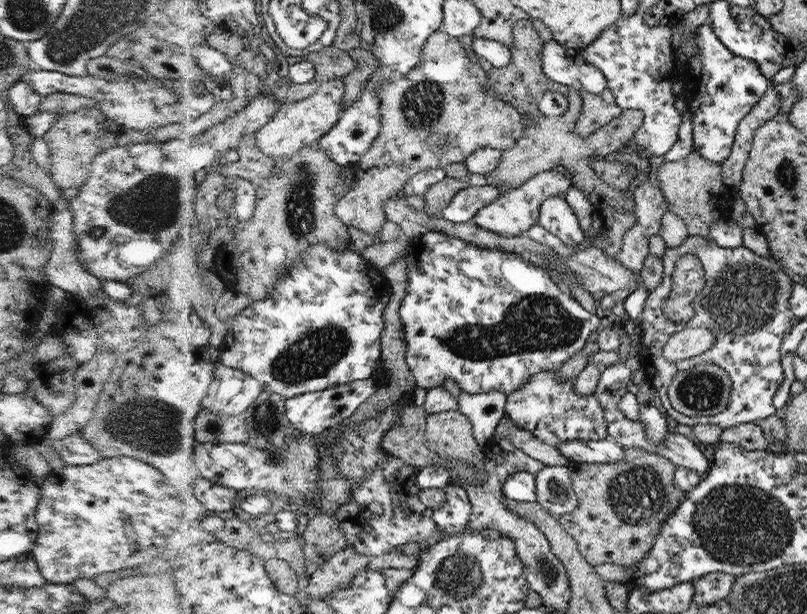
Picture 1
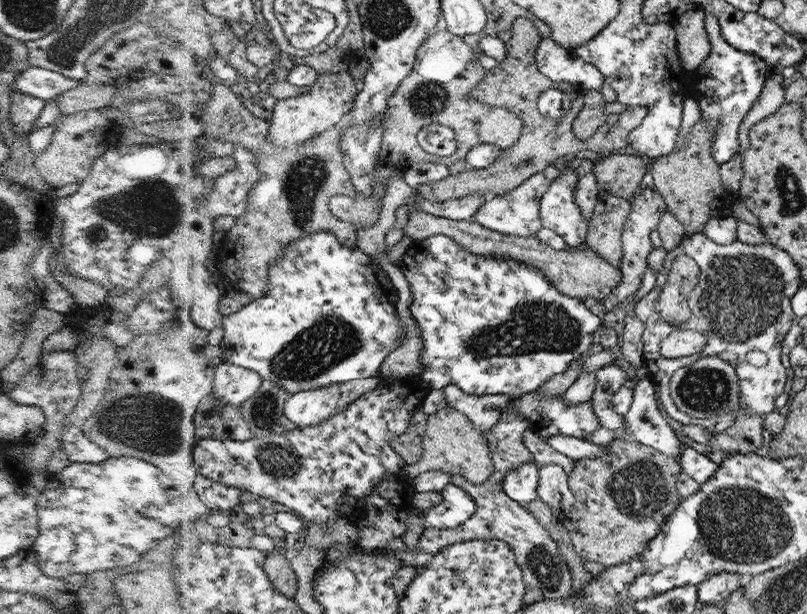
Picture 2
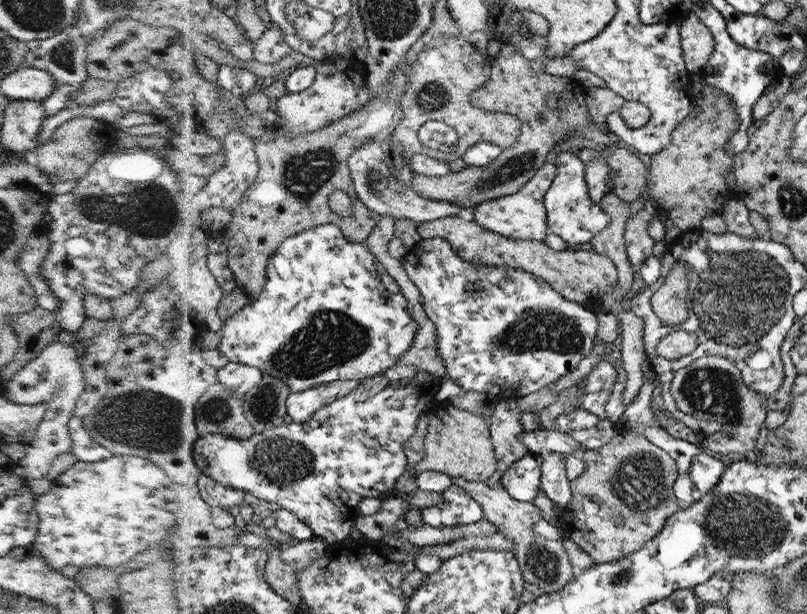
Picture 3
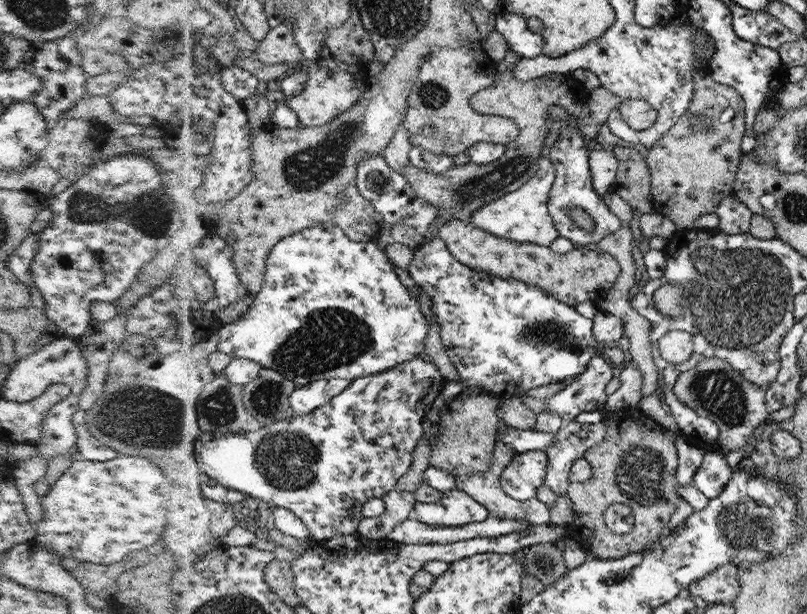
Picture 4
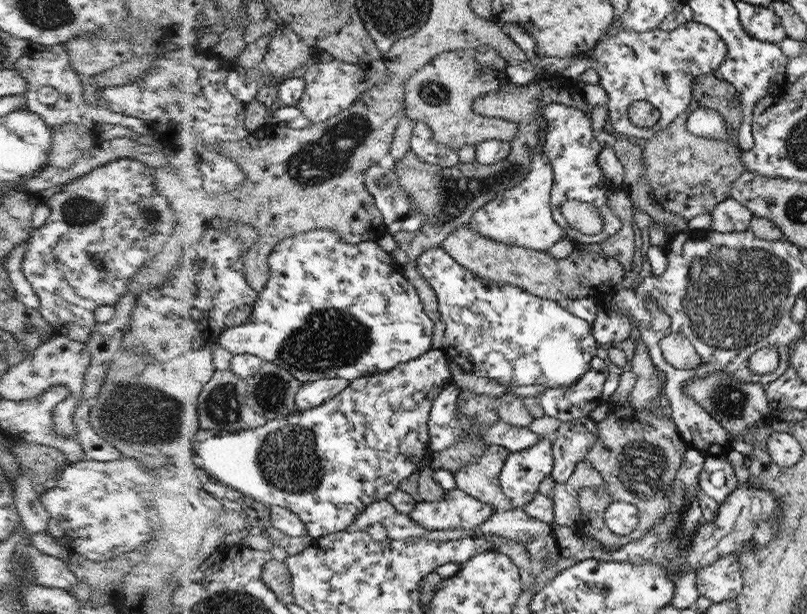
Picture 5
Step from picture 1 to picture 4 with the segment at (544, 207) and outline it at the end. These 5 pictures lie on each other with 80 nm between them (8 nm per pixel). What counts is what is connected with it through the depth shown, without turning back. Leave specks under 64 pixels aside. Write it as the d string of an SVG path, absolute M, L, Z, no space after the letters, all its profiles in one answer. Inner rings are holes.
M557 105L550 107L548 114L552 115L554 120L562 120L566 124L560 129L560 139L554 143L548 155L556 166L556 180L552 186L552 190L549 192L549 212L562 238L567 238L571 243L578 246L594 247L605 236L618 230L621 220L609 209L605 201L601 199L602 195L594 187L589 160L589 154L594 146L591 143L584 143L582 135L578 133L576 124L580 120L573 118L566 109ZM567 208L581 208L585 210L592 217L594 228L590 232L580 228L578 223L570 215L567 215Z

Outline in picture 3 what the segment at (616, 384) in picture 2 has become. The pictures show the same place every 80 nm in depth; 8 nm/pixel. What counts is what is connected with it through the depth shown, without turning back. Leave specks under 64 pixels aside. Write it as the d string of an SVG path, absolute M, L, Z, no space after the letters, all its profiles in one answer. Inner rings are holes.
M604 360L597 362L593 371L586 375L583 382L578 384L584 387L584 395L579 407L596 413L602 421L607 422L605 408L617 382L618 372L616 368Z

